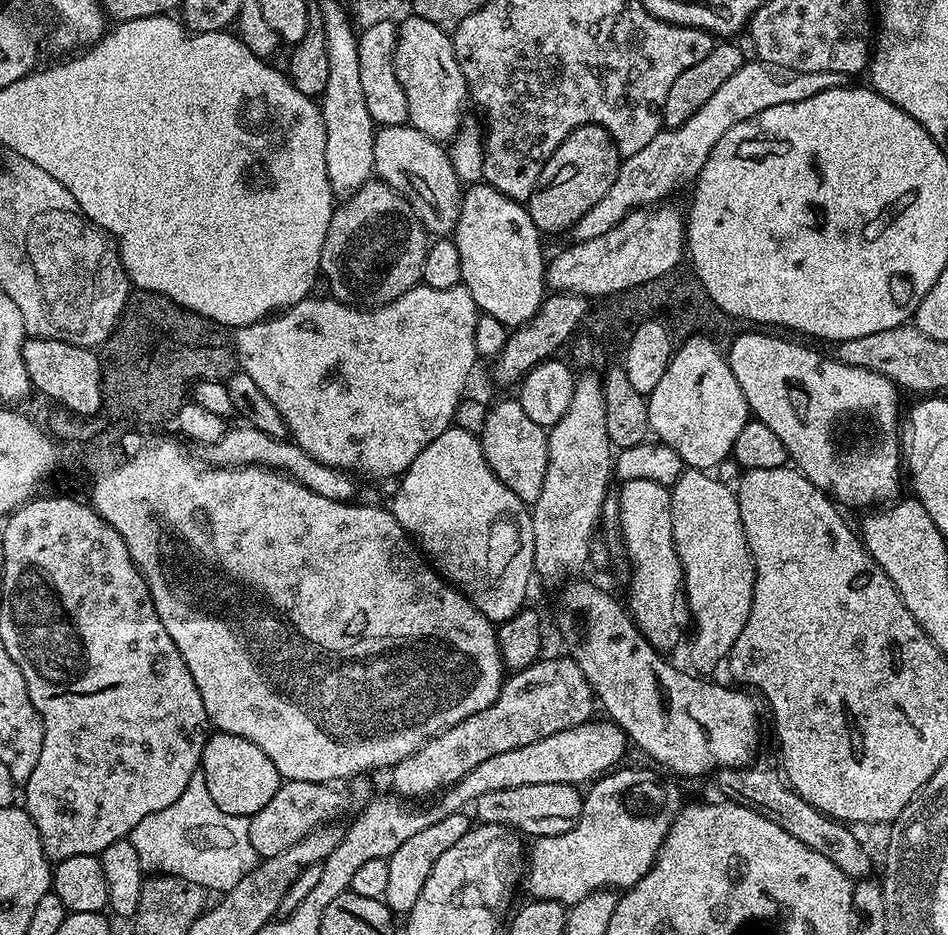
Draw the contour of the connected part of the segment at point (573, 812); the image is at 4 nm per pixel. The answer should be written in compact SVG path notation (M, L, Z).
M542 782L538 786L510 786L510 790L482 794L482 798L475 800L474 809L480 824L500 824L506 830L525 832L531 838L539 838L557 836L573 828L580 819L583 805L584 796L577 785Z

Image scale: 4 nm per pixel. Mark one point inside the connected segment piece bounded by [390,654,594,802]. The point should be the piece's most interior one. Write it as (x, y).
(550, 695)

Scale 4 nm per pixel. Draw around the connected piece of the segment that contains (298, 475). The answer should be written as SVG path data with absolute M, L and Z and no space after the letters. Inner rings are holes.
M229 427L228 433L218 438L218 442L207 445L203 449L203 459L217 468L255 468L257 466L272 468L276 472L283 472L284 475L297 480L308 490L314 490L314 494L322 494L322 498L348 502L355 497L352 495L356 492L355 482L357 481L353 473L344 472L334 466L326 466L318 462L318 458L310 458L310 454L306 454L306 450L302 450L302 446L298 446L291 438L279 440L270 438L270 434L262 434L262 430L257 428L239 427Z

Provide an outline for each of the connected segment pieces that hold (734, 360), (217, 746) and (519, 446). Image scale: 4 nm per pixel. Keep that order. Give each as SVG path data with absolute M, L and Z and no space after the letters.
M752 330L756 332L744 332L741 336L736 336L732 340L732 345L726 348L726 359L734 378L738 378L738 386L742 386L742 394L748 403L749 413L755 419L761 420L786 446L791 463L795 465L816 488L821 488L828 493L829 497L837 505L848 508L871 509L873 506L884 506L895 501L901 495L900 476L902 480L902 449L900 447L900 434L902 431L902 408L900 412L900 396L895 384L887 380L882 374L871 372L869 368L859 368L858 366L846 366L835 358L827 360L824 356L819 356L812 348L803 348L800 344L791 344L788 340L783 340L780 336L767 336L767 331Z
M213 731L205 739L199 771L206 782L206 790L210 790L210 798L214 798L214 806L218 806L222 814L231 816L250 818L258 814L258 810L262 810L262 806L274 798L282 783L274 762L270 762L270 758L266 758L266 754L262 754L254 742L246 742L246 738L225 732Z
M516 398L500 400L496 405L488 408L485 425L479 432L479 440L482 454L489 463L490 470L497 475L501 482L505 483L521 499L522 503L531 506L538 502L538 494L542 494L542 482L546 482L546 466L548 465L548 433L546 428L534 422L522 410L522 406Z

